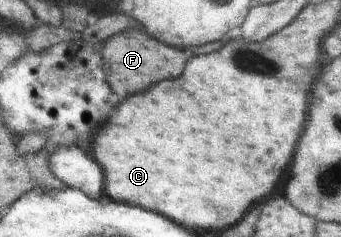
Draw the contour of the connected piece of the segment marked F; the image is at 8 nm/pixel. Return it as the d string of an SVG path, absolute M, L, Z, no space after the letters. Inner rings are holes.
M126 29L113 34L104 41L100 54L106 63L106 82L121 100L139 89L147 89L147 85L155 81L179 77L187 63L187 55L183 51L177 51L169 45L163 45L161 41L155 41L139 29Z

